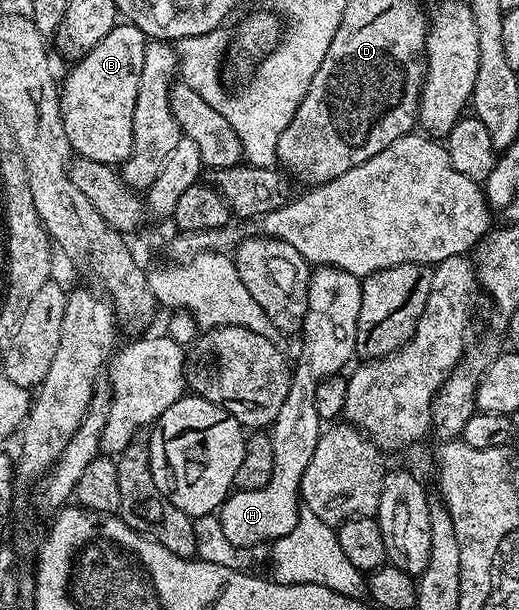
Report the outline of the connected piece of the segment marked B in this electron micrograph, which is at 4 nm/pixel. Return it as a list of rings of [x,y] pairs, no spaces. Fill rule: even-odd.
[[[118,24],[95,44],[85,55],[72,63],[73,71],[63,78],[61,91],[61,115],[72,153],[87,160],[99,160],[116,167],[131,156],[133,147],[133,121],[135,120],[135,96],[139,96],[139,76],[143,76],[145,33],[128,24]]]

